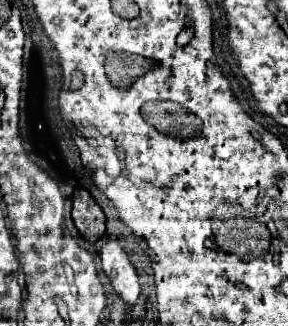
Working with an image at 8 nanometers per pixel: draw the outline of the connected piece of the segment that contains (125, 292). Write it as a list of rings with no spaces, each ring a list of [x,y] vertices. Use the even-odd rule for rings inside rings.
[[[108,240],[102,250],[102,268],[108,274],[116,294],[124,298],[128,306],[132,306],[140,294],[140,282],[138,282],[138,272],[132,262],[132,256],[118,244],[118,240]]]

